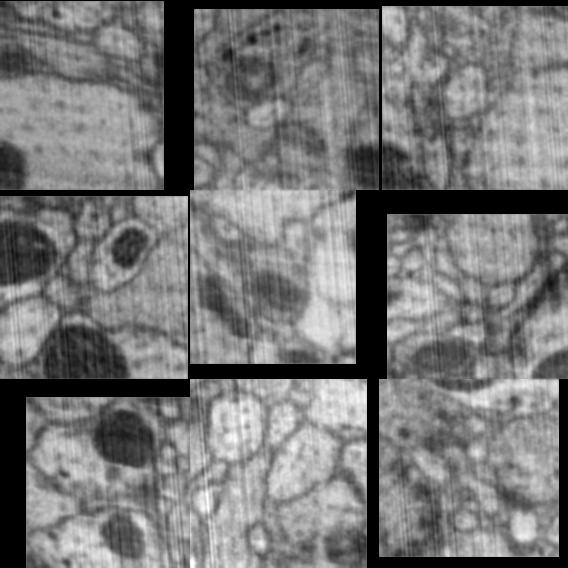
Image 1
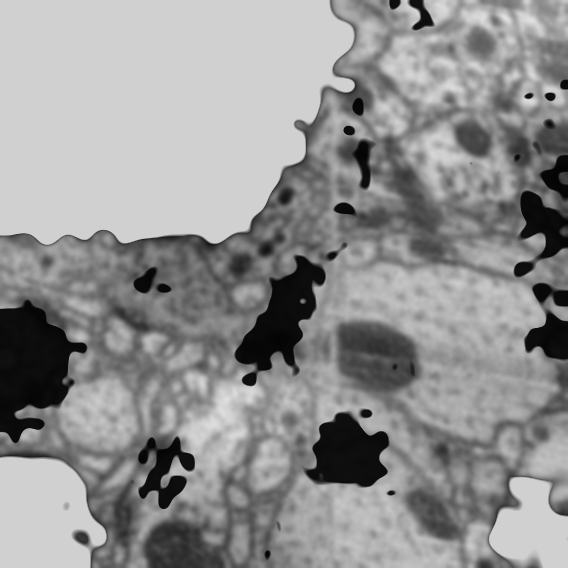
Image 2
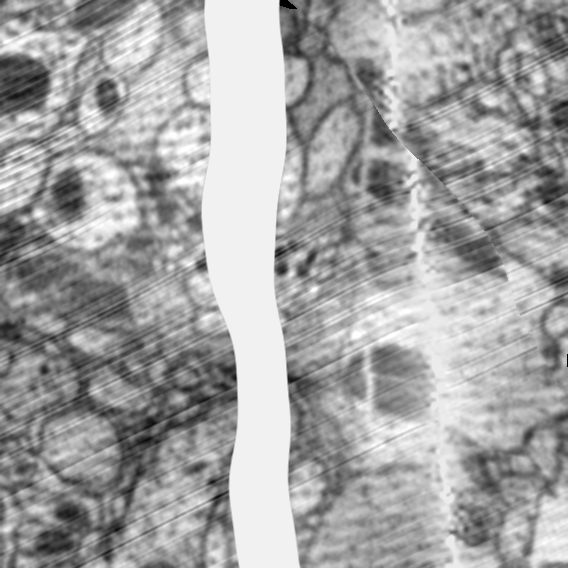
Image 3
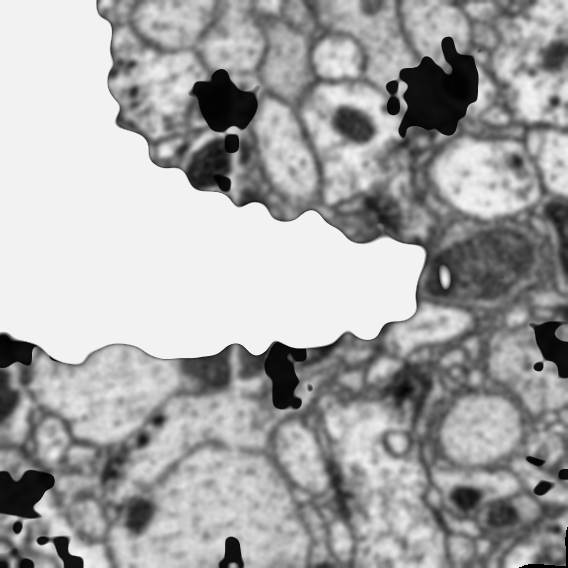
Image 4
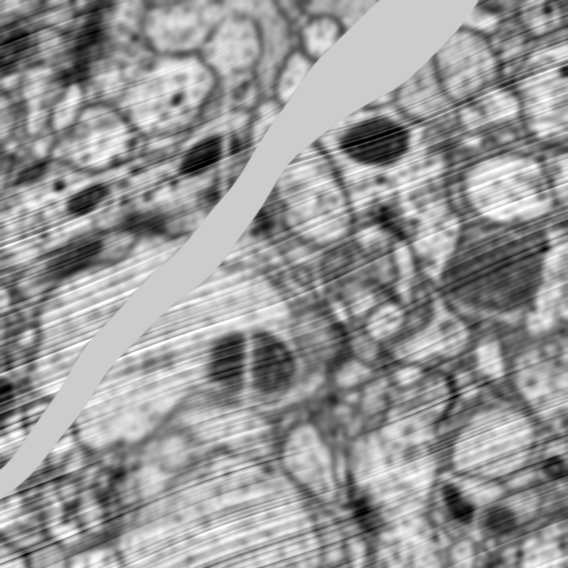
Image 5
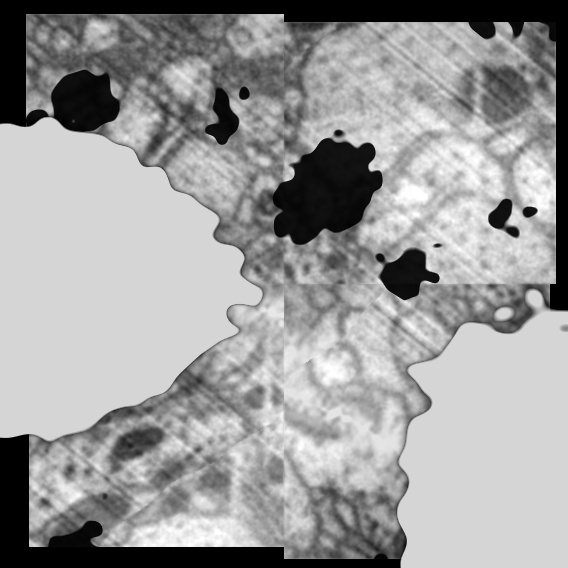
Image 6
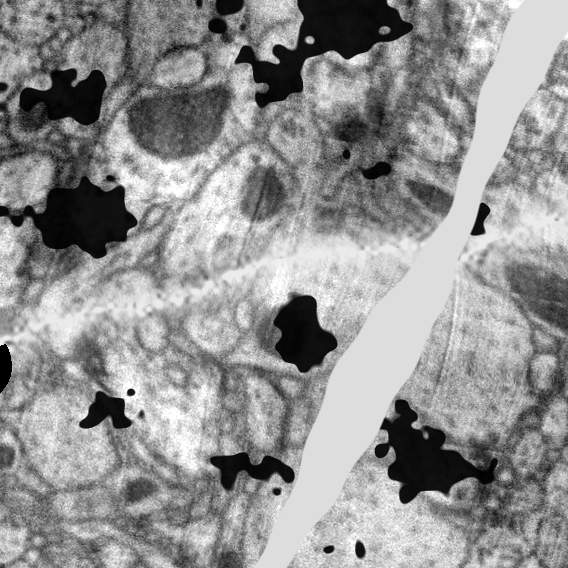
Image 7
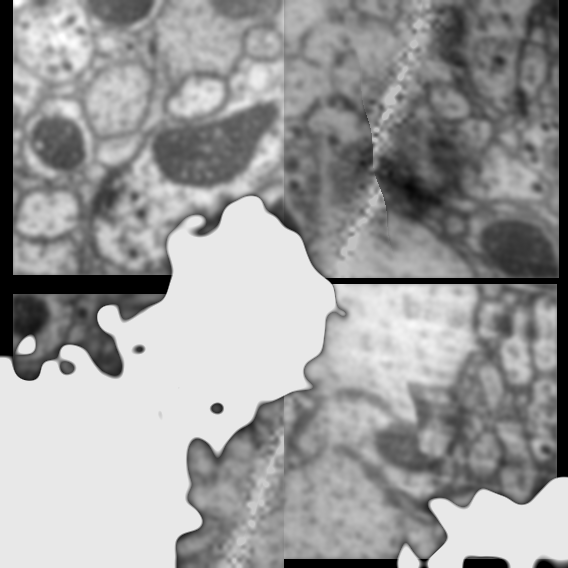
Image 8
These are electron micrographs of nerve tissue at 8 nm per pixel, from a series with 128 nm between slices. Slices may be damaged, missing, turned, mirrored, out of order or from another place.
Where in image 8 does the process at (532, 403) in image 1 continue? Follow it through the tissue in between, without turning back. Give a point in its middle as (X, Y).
(45, 215)

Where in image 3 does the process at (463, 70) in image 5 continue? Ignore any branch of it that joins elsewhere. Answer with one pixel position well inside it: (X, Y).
(129, 48)

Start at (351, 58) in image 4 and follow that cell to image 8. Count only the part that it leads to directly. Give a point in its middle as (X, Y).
(199, 96)

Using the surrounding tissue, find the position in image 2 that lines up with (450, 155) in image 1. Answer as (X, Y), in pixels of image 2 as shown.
(257, 528)

